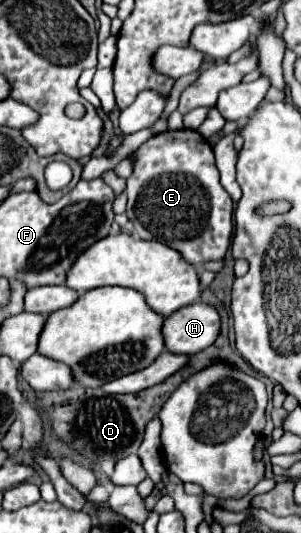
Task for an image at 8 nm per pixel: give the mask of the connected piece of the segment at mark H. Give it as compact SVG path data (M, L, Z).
M203 302L185 306L165 318L165 348L173 354L197 354L209 348L221 330L219 312Z

